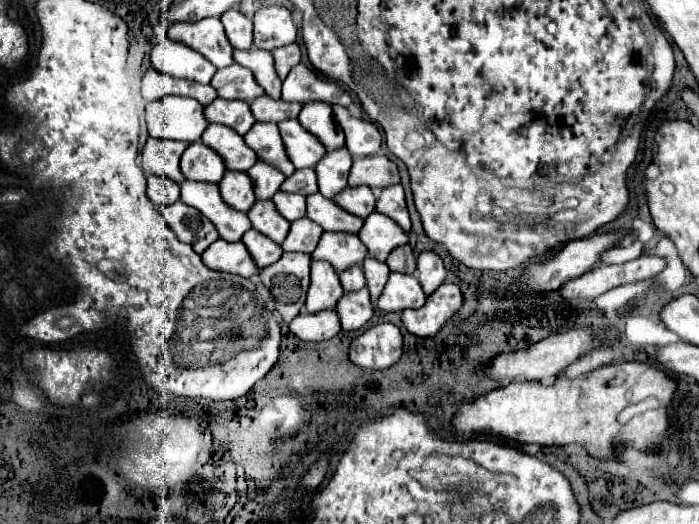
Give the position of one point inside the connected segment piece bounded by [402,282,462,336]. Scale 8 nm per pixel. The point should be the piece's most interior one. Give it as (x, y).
(446, 301)

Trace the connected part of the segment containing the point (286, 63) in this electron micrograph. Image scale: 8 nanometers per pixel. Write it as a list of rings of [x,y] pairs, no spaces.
[[[294,42],[294,44],[288,44],[288,46],[282,46],[282,48],[276,48],[274,52],[274,62],[276,62],[276,72],[280,76],[280,80],[284,80],[290,72],[292,66],[296,66],[300,62],[300,46]]]

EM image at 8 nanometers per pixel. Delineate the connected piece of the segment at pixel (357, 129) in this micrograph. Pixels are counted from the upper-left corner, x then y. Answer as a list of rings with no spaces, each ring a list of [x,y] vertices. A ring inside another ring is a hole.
[[[334,106],[334,116],[346,134],[346,146],[354,158],[372,156],[380,150],[380,132],[372,122],[350,116],[344,106]]]

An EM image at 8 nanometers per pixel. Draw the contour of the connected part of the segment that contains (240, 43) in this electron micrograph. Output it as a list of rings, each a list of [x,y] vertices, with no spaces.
[[[232,8],[220,16],[226,36],[234,48],[252,48],[252,20]]]

